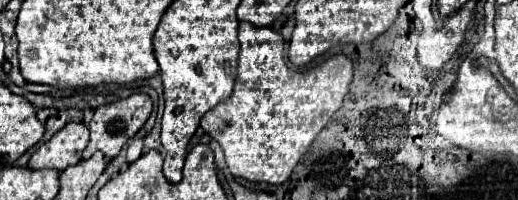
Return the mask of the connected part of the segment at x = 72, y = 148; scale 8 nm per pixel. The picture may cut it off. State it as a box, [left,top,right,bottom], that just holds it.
[28,124,90,172]

